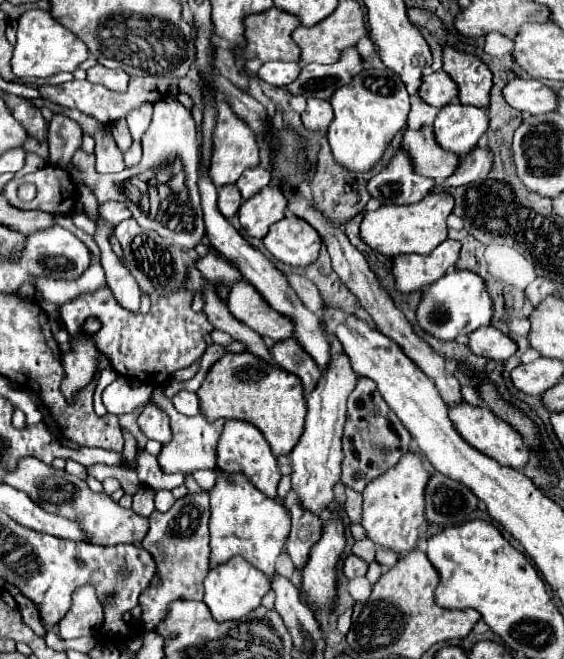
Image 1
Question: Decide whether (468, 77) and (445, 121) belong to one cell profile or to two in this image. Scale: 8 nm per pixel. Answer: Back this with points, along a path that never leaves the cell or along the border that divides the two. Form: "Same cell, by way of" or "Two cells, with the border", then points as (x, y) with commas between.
Two cells, with the border (458, 100), (458, 102), (461, 103), (461, 105), (473, 105), (473, 107), (478, 107), (487, 110)

